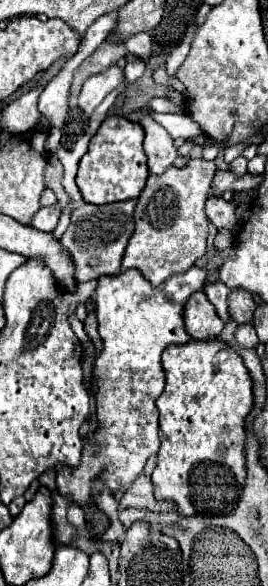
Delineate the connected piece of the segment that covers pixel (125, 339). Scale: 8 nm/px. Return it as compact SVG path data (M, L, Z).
M192 266L184 274L174 274L162 286L152 286L138 270L126 270L120 276L102 276L98 280L94 300L96 300L98 334L102 338L102 350L94 360L94 376L90 388L92 410L88 416L90 432L84 438L92 446L84 448L80 466L76 470L68 470L60 466L60 470L56 472L56 484L62 496L72 498L76 504L86 504L104 486L110 488L112 492L116 492L120 486L128 488L142 472L146 460L158 452L160 434L158 434L158 410L154 402L166 384L160 356L164 348L168 348L170 344L184 344L190 340L182 322L182 310L190 294L194 294L204 286L204 280L206 280L206 270L198 266Z

